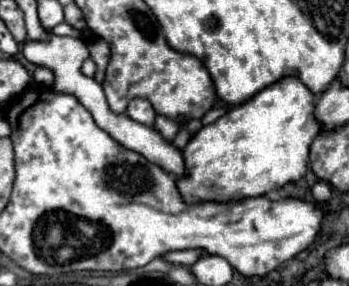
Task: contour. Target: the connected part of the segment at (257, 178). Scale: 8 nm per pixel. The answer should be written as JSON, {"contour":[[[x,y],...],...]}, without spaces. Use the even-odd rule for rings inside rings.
{"contour":[[[284,76],[216,122],[202,126],[184,148],[188,176],[178,180],[182,198],[186,202],[252,198],[300,180],[308,170],[310,144],[322,130],[314,118],[314,98],[298,78]]]}

